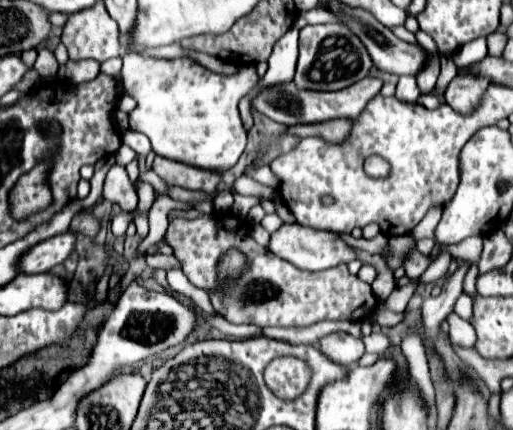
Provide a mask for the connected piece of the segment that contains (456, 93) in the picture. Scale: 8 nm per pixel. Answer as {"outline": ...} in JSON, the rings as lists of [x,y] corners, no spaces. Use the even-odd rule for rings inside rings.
{"outline":[[[456,76],[449,84],[445,98],[447,104],[461,112],[463,116],[469,116],[469,112],[481,104],[481,96],[485,94],[485,88],[489,86],[487,78],[475,78],[475,76]]]}

